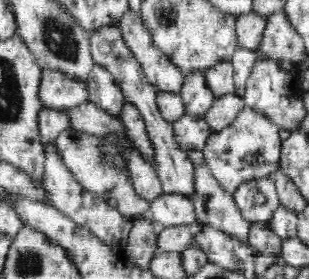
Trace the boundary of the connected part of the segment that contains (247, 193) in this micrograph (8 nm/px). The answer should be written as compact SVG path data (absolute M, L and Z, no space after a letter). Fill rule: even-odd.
M250 179L233 191L233 200L242 217L248 223L264 223L268 227L270 219L280 206L279 195L273 179Z

